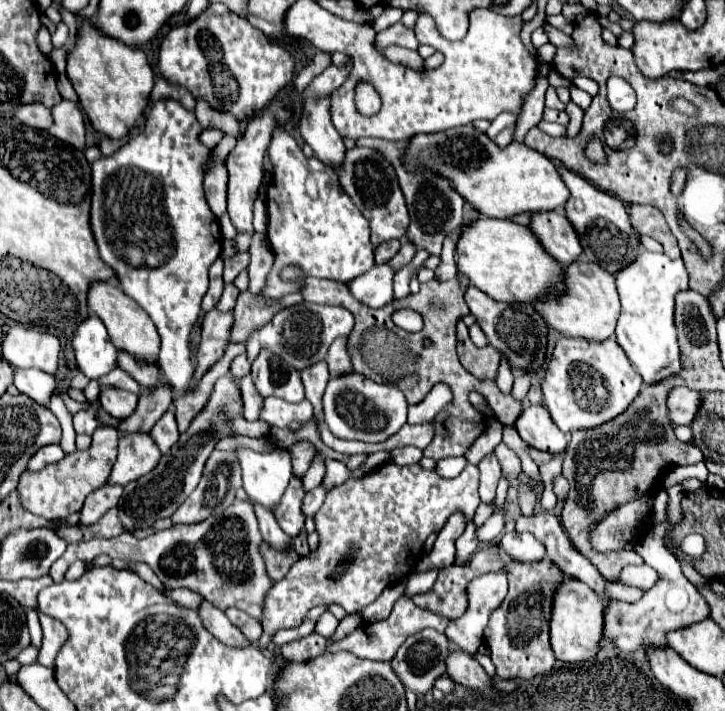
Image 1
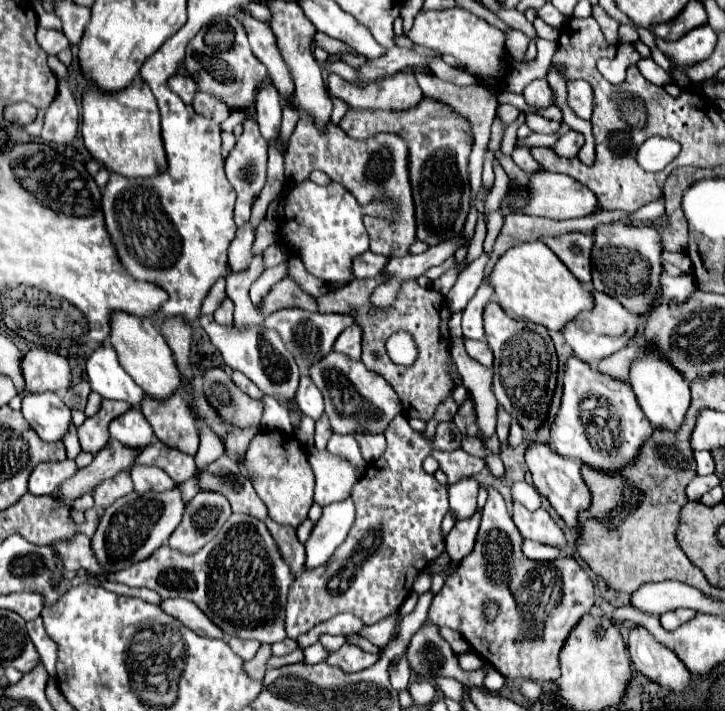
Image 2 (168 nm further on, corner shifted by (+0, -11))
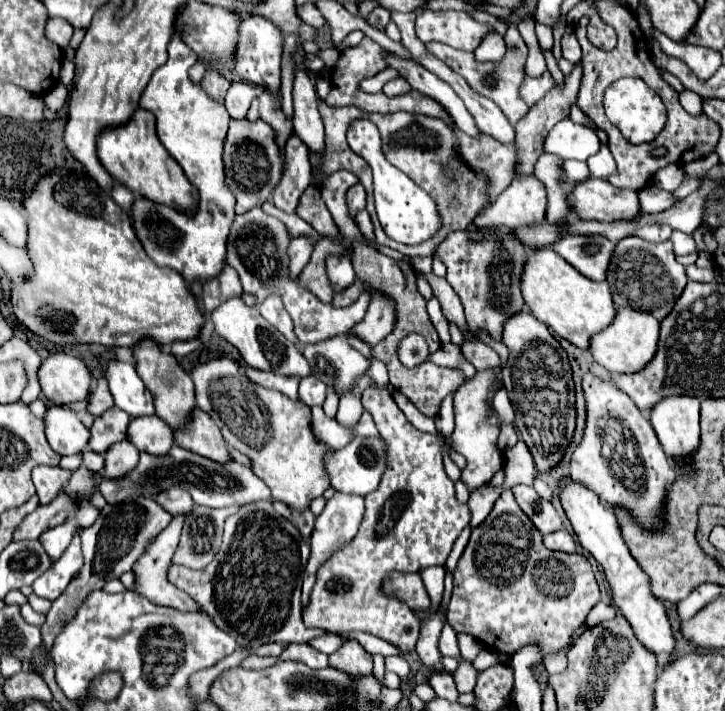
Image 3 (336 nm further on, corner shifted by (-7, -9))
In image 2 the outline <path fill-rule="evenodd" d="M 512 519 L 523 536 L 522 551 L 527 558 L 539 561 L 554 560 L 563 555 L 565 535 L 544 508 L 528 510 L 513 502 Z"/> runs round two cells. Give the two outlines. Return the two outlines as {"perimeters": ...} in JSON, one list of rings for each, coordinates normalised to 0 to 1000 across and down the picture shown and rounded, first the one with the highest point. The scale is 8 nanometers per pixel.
{"perimeters":[[[[708,706],[706,730],[721,758],[731,758],[757,768],[778,772],[779,752],[750,714],[728,717],[716,706]]],[[[721,758],[720,775],[727,785],[743,789],[764,788],[778,779],[777,772],[731,758]]]]}

